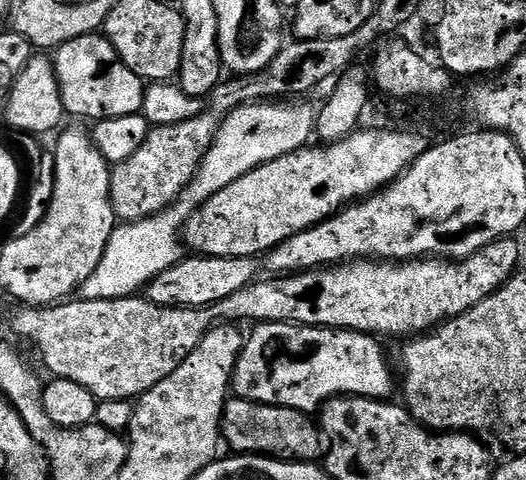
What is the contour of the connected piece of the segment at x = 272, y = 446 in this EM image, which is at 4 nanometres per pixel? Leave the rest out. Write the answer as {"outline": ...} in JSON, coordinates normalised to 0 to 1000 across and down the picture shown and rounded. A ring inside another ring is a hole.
{"outline":[[[430,831],[428,858],[420,867],[420,913],[443,946],[487,946],[540,958],[544,963],[595,963],[612,948],[614,910],[605,885],[595,883],[578,858],[557,850],[532,850],[521,842],[492,842],[487,833]]]}

